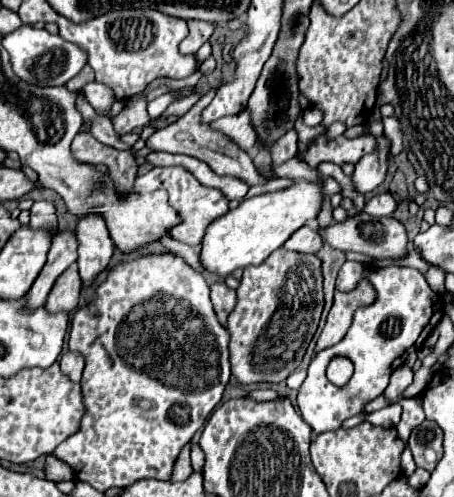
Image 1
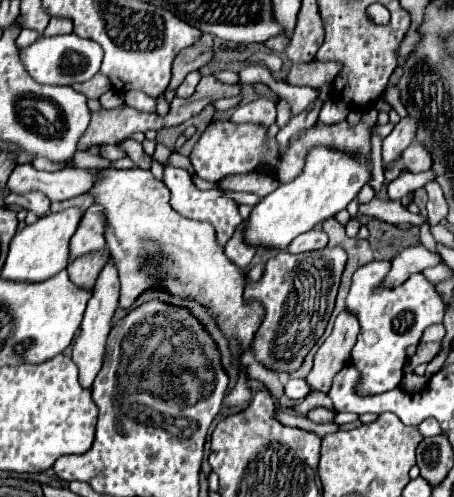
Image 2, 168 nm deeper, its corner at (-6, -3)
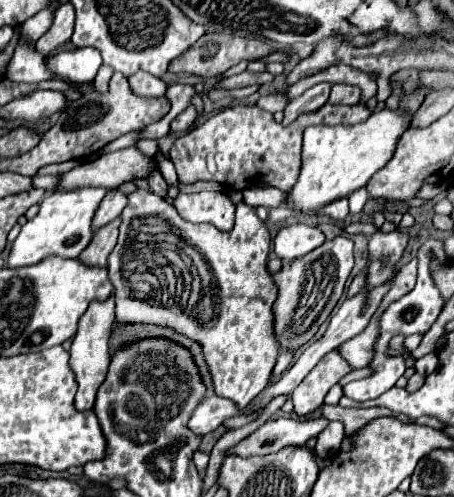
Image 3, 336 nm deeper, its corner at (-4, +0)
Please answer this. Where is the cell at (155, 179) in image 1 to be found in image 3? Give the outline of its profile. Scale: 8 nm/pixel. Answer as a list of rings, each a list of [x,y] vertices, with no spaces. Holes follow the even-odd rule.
[[[179,193],[175,199],[177,213],[191,223],[209,223],[221,231],[233,229],[235,223],[235,205],[225,193]]]

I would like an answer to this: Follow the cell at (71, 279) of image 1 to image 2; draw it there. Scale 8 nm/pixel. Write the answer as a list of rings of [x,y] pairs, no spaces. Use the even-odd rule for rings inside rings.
[[[105,250],[95,252],[95,254],[87,254],[87,256],[81,256],[81,258],[73,260],[67,266],[71,282],[75,282],[75,286],[85,288],[85,290],[93,288],[93,284],[97,280],[97,274],[101,272],[105,260],[107,260],[107,252]]]

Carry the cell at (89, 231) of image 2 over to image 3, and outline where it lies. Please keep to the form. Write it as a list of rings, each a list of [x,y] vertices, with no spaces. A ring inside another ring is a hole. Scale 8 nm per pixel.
[[[109,191],[101,203],[101,207],[97,209],[97,217],[93,221],[93,227],[99,229],[103,225],[107,225],[109,221],[113,221],[115,217],[121,215],[121,211],[127,205],[127,195],[121,191]]]

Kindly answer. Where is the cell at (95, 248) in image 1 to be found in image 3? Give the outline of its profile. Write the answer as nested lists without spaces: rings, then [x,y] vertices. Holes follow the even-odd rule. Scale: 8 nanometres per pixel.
[[[109,297],[109,301],[101,301],[101,305],[91,305],[85,315],[79,321],[79,329],[71,343],[71,361],[69,367],[75,373],[77,381],[77,395],[75,395],[75,407],[77,411],[89,411],[95,405],[97,389],[107,377],[109,369],[109,337],[111,337],[111,325],[115,321],[115,297]]]

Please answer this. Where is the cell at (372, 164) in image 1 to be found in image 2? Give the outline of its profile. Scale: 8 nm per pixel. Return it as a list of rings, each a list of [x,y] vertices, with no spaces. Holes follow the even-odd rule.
[[[403,118],[393,132],[383,138],[383,148],[381,148],[381,156],[383,156],[383,168],[387,168],[389,164],[393,164],[395,160],[401,158],[403,150],[411,144],[411,140],[415,138],[415,120]]]

